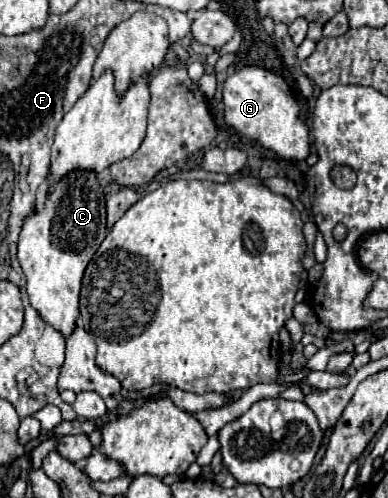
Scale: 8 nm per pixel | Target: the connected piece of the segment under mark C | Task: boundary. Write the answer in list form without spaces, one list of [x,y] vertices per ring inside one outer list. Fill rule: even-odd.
[[[95,171],[67,173],[49,189],[43,207],[23,219],[17,257],[27,279],[31,307],[63,335],[69,335],[75,327],[81,277],[105,235],[105,189],[97,181]]]

